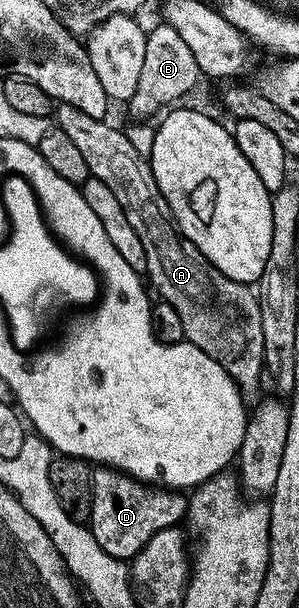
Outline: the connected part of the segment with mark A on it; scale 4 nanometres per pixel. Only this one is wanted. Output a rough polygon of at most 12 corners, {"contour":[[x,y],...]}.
{"contour":[[111,121],[55,125],[118,196],[146,278],[240,393],[265,377],[262,305],[198,252]]}

